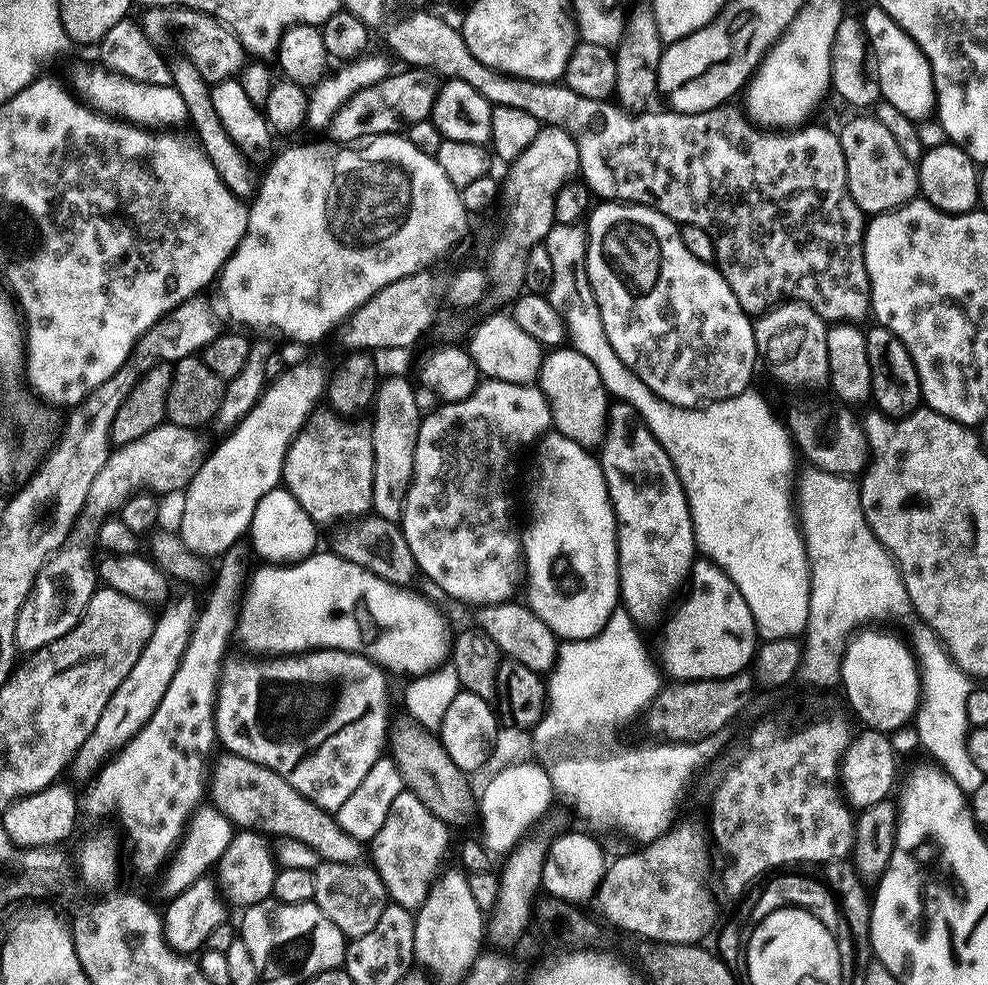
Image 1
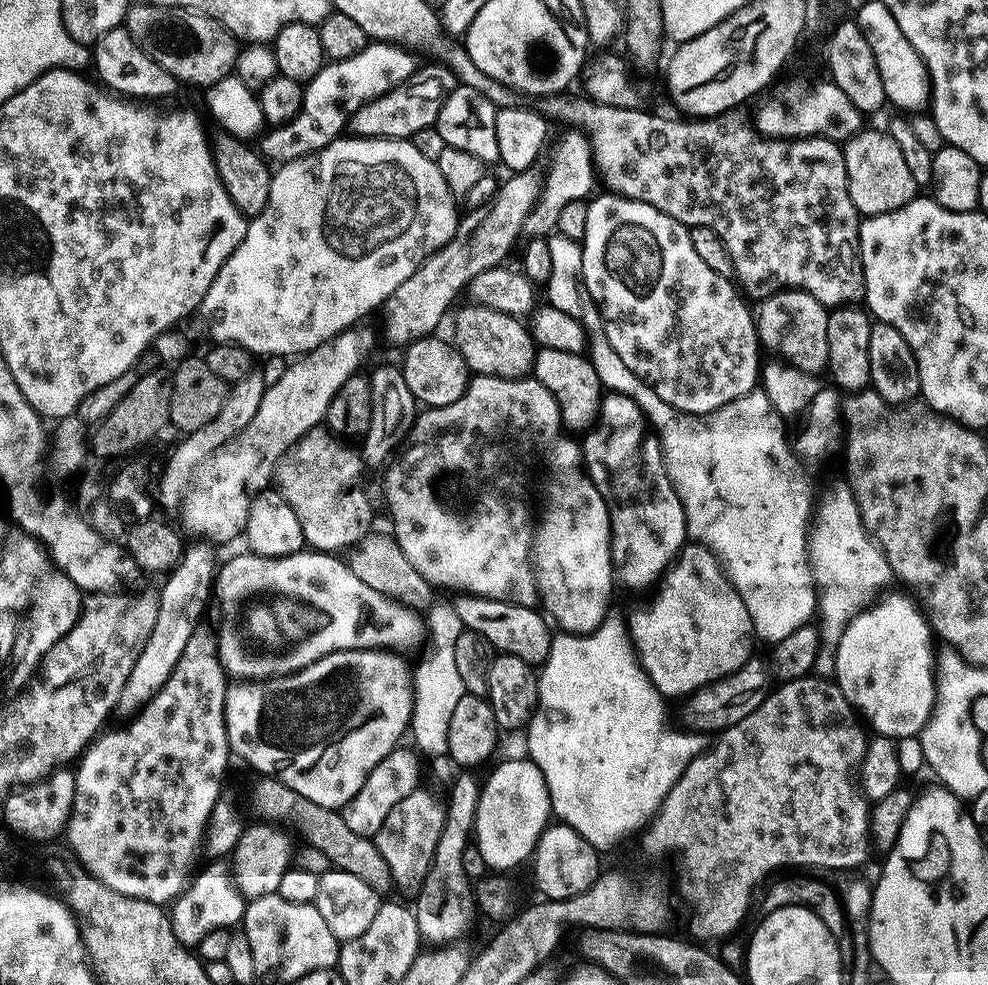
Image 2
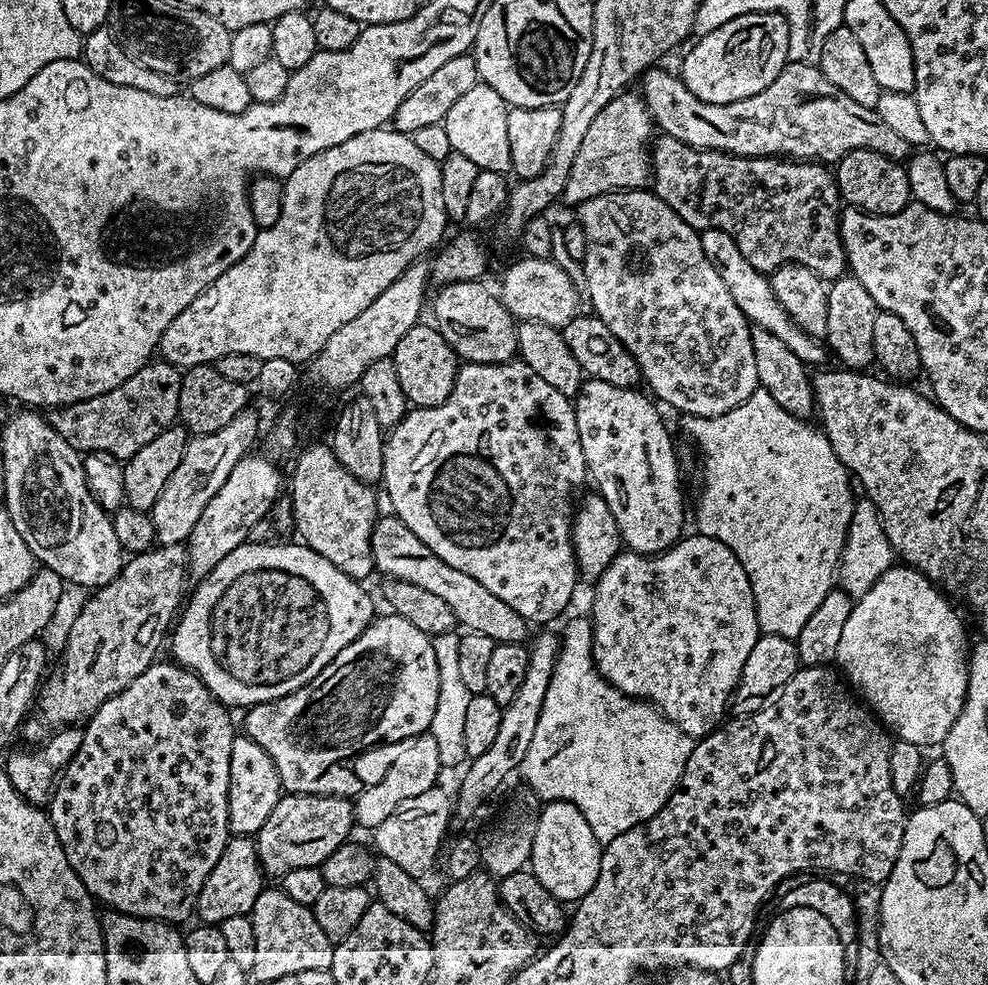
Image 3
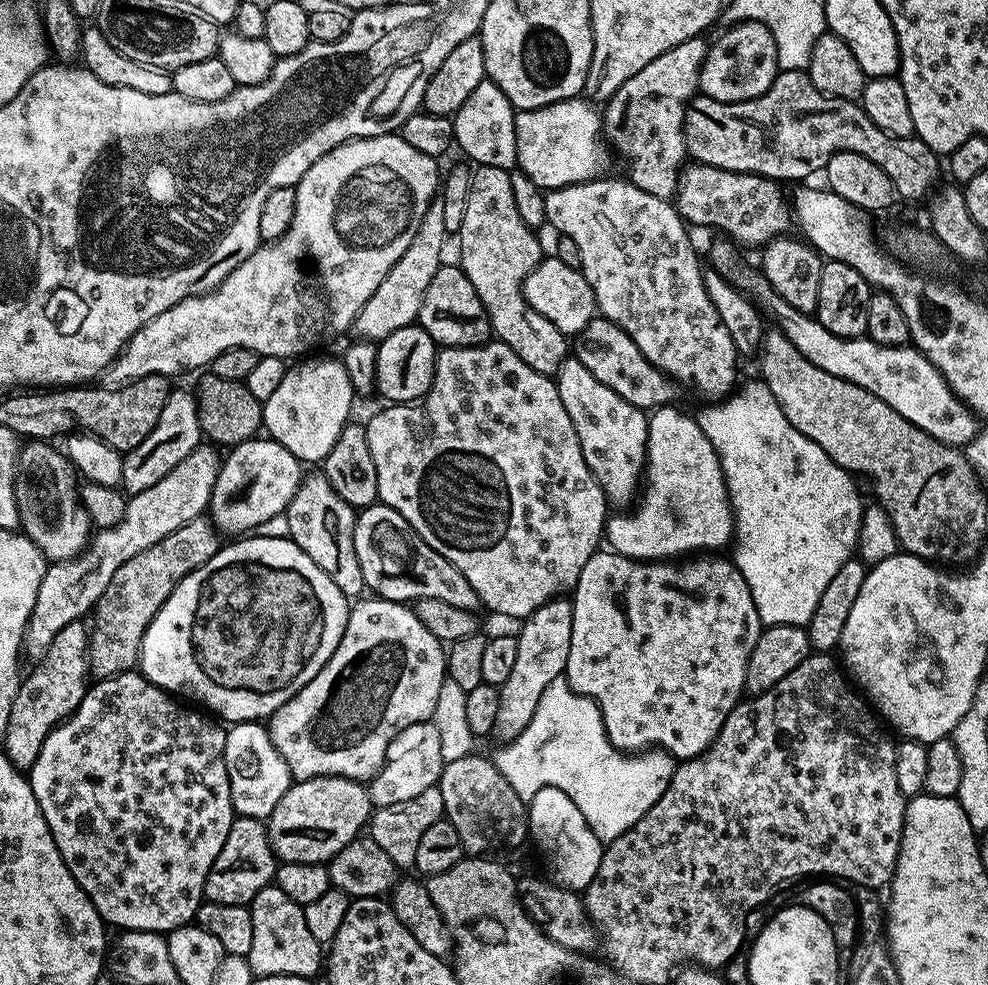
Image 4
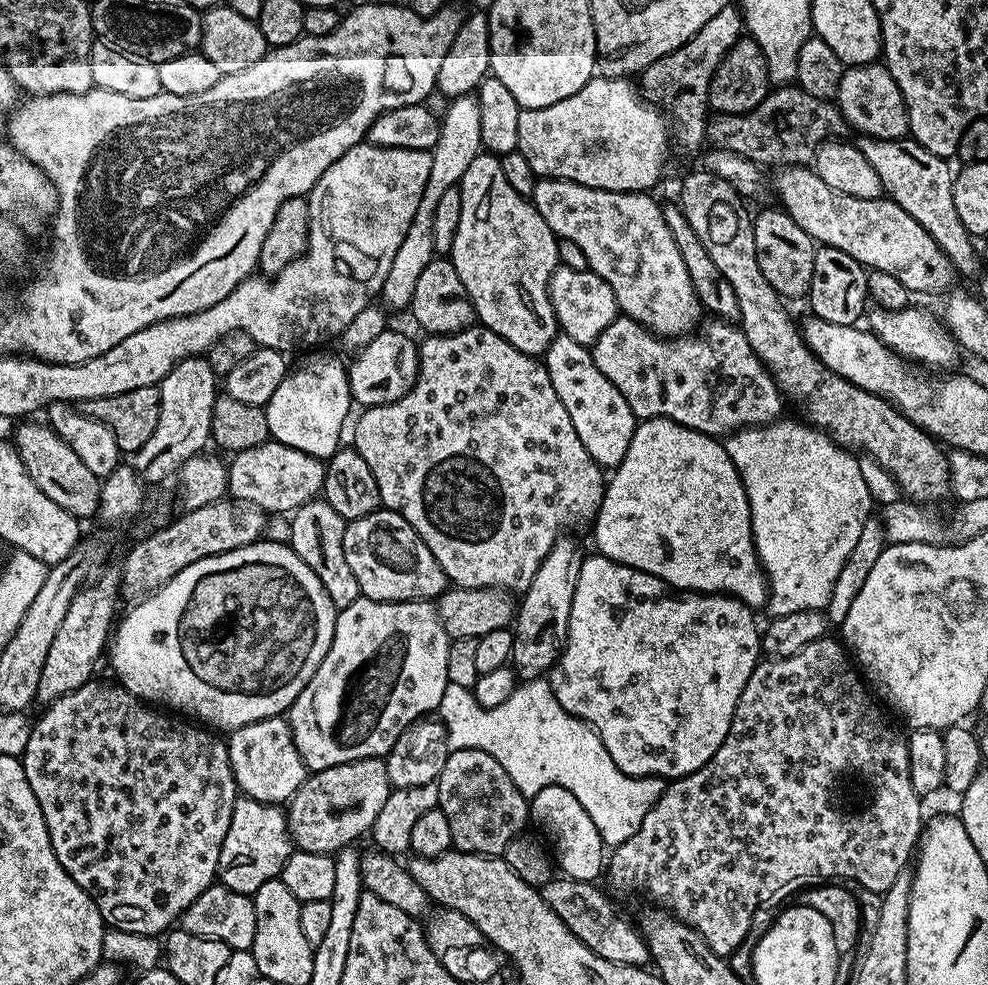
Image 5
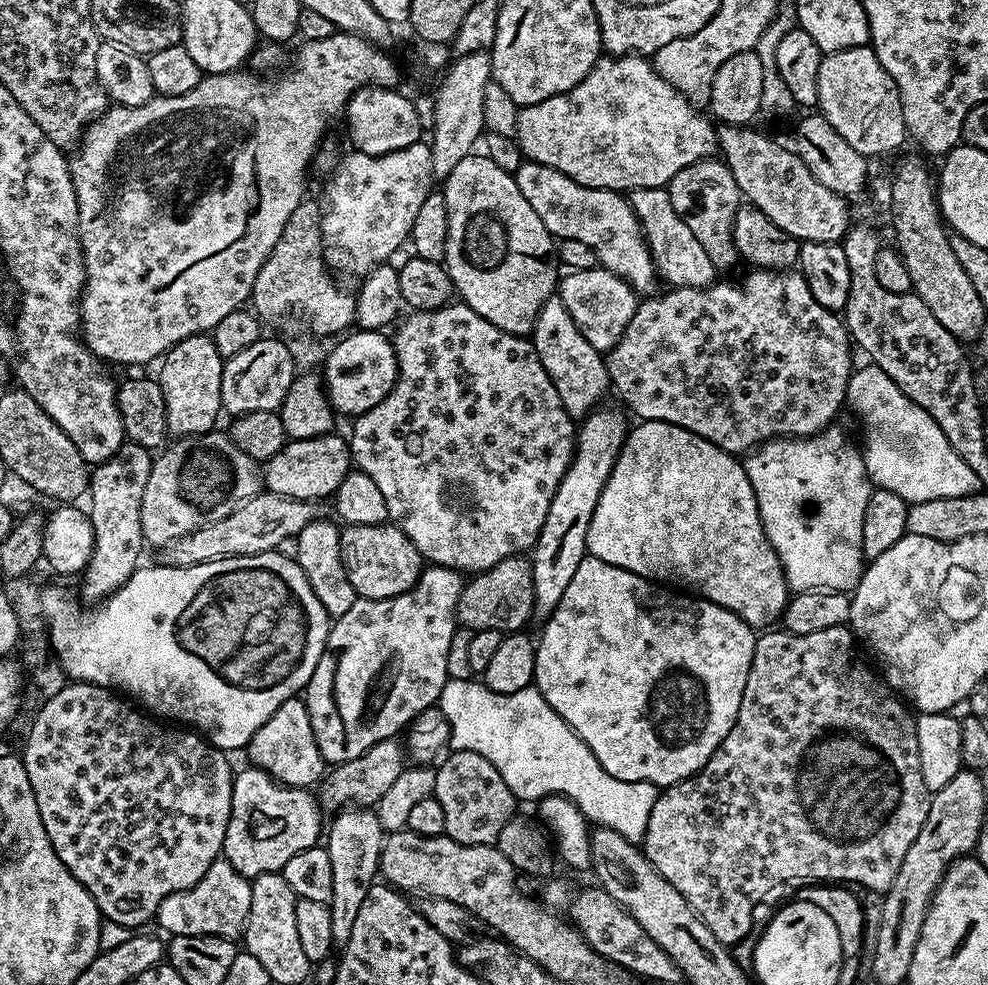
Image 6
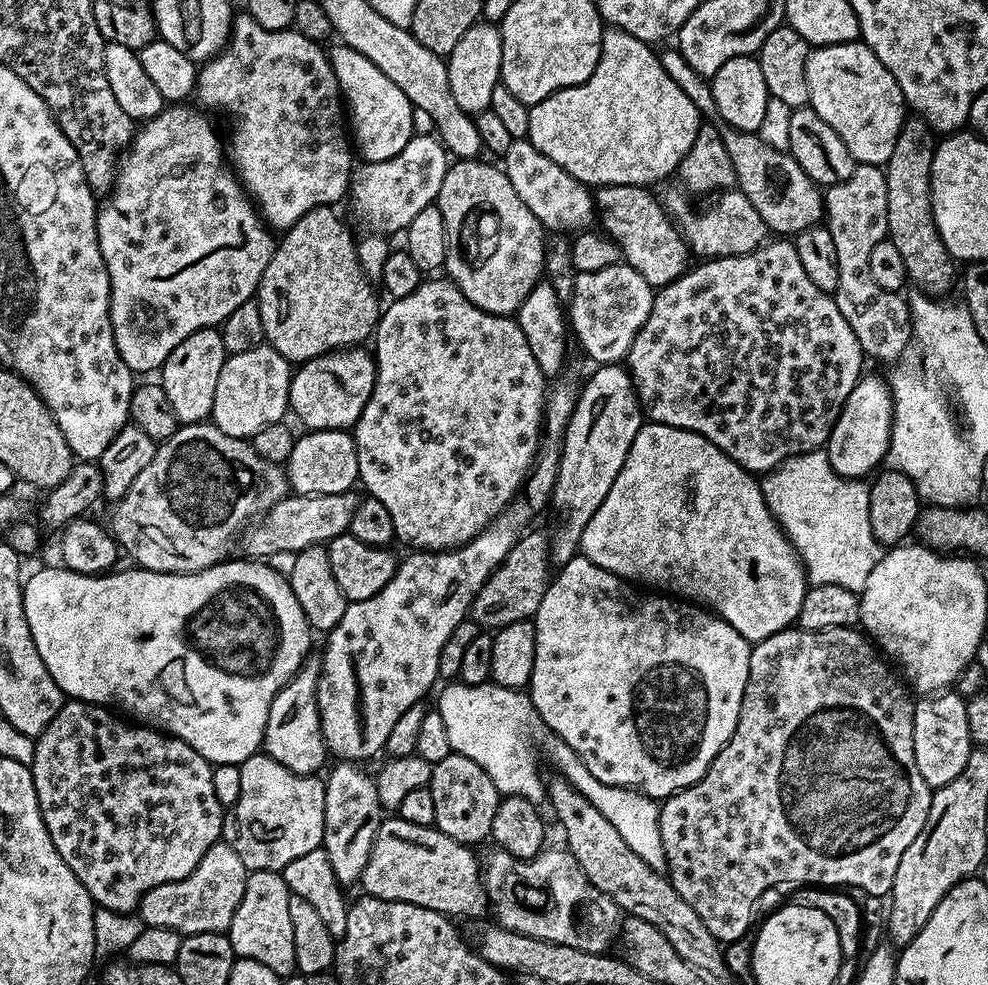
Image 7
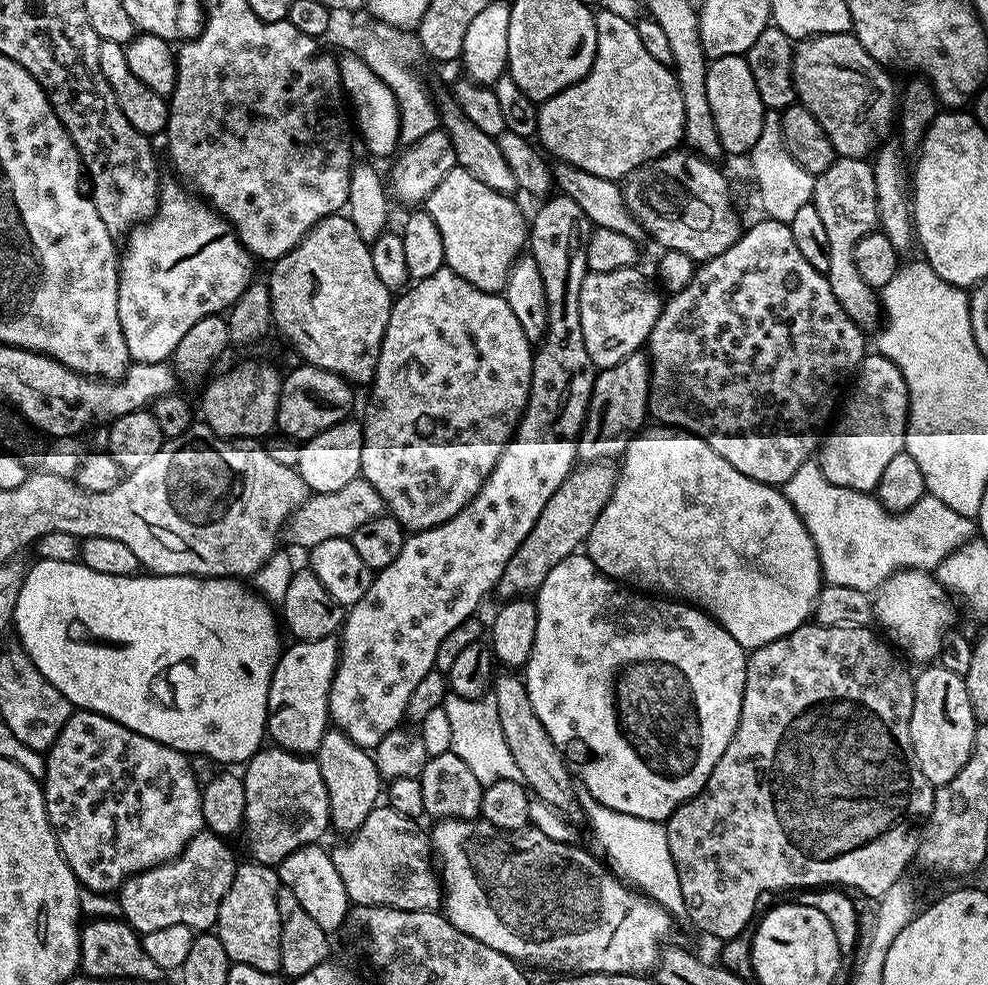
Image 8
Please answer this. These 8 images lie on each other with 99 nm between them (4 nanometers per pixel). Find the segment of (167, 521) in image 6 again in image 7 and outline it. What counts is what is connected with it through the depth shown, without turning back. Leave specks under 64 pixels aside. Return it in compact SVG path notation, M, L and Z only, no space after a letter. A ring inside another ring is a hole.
M211 422L185 424L177 427L174 435L157 447L154 458L150 458L150 466L146 466L146 470L142 470L142 474L138 474L138 478L134 478L134 486L130 486L130 490L126 490L124 497L111 505L112 524L110 523L110 531L115 536L117 545L123 551L125 548L136 559L133 561L141 568L147 568L150 572L201 572L225 559L229 555L228 543L231 540L233 543L237 533L253 518L259 518L264 513L269 512L278 501L289 495L289 492L285 469L274 462L266 462L266 458L259 456L247 439L239 440L230 434L222 434L222 430L218 430L215 424ZM191 488L196 491L196 496L191 496L188 493Z

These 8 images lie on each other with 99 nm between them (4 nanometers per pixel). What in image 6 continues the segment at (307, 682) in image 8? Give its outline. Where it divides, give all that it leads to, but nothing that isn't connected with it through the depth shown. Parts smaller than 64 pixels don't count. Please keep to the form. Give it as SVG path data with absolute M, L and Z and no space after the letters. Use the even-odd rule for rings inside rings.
M292 697L265 722L248 743L247 760L253 767L271 774L281 784L292 788L310 788L317 785L326 772L326 761L321 758L310 726L309 710L303 699Z

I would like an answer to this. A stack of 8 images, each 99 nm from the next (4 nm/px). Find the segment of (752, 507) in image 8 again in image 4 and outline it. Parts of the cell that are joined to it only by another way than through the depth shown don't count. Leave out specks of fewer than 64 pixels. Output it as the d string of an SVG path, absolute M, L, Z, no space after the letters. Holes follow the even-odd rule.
M676 406L655 409L648 416L648 458L642 477L640 505L633 512L620 510L609 515L606 525L606 544L613 552L631 560L672 562L693 554L712 554L733 543L734 521L732 504L728 501L728 487L722 474L722 466L710 438L702 434L695 415L687 416Z

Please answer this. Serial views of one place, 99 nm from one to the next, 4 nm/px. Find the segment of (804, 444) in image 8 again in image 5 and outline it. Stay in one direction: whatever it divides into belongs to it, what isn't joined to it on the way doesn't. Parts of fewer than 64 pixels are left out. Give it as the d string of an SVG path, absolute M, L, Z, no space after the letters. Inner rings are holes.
M620 314L614 322L610 322L610 326L602 330L602 334L598 334L596 340L591 341L592 360L598 370L602 370L602 374L606 374L606 378L610 378L614 386L618 386L637 421L664 416L667 420L673 420L707 436L724 438L742 428L771 424L772 421L781 419L783 412L780 411L786 405L785 397L776 385L775 378L754 354L743 331L735 323L719 318L709 321L696 337L687 334L661 339L634 318Z

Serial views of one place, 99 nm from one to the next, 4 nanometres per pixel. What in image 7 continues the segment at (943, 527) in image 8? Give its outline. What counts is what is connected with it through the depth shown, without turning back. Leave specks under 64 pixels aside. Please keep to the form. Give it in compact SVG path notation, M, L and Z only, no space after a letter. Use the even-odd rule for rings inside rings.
M824 450L790 456L760 480L766 506L800 556L809 585L846 586L846 590L859 594L866 586L866 578L870 578L870 570L878 566L882 546L870 530L869 485L864 483L863 479L848 480L845 476L839 476L830 466L828 453Z

